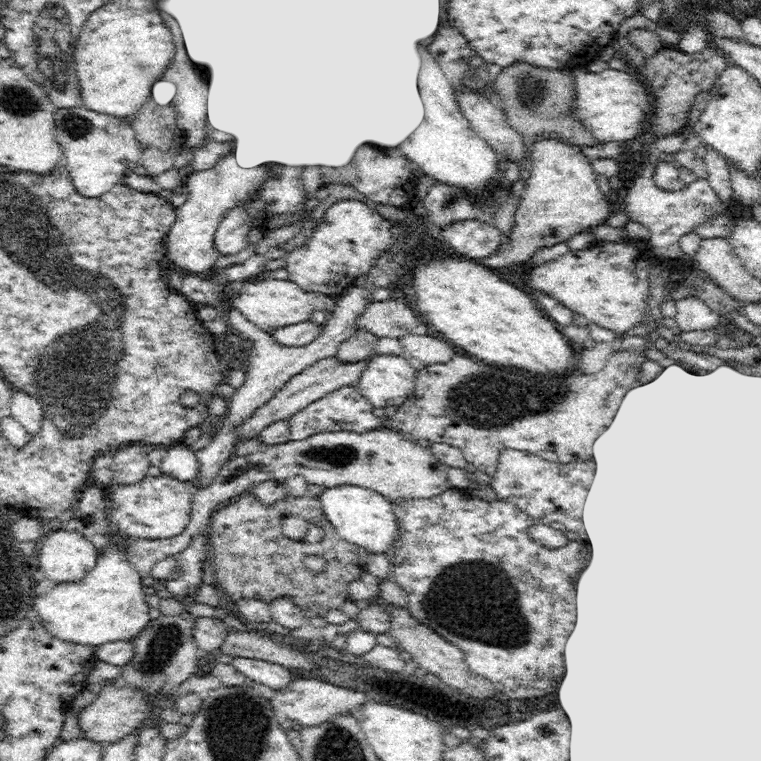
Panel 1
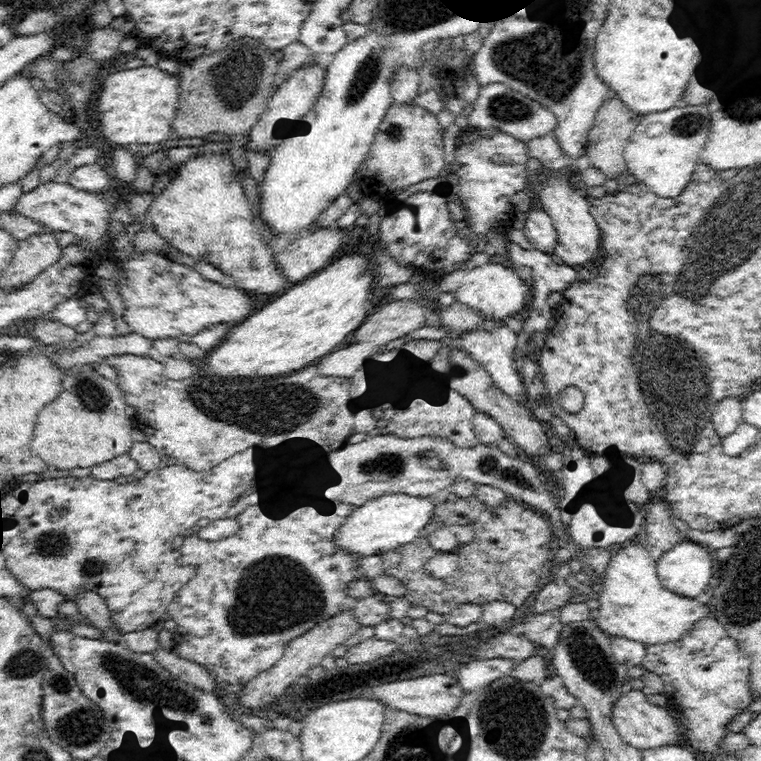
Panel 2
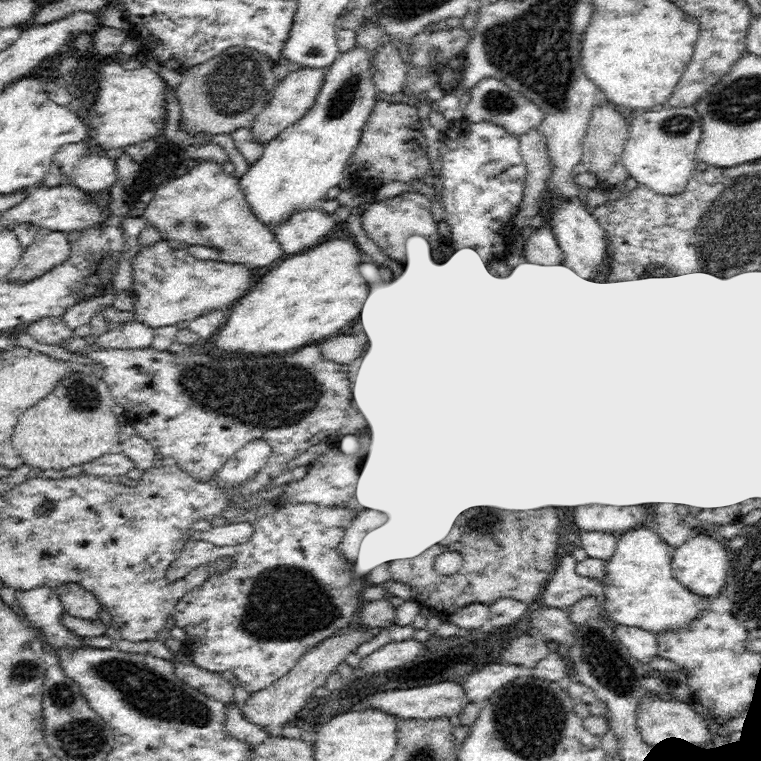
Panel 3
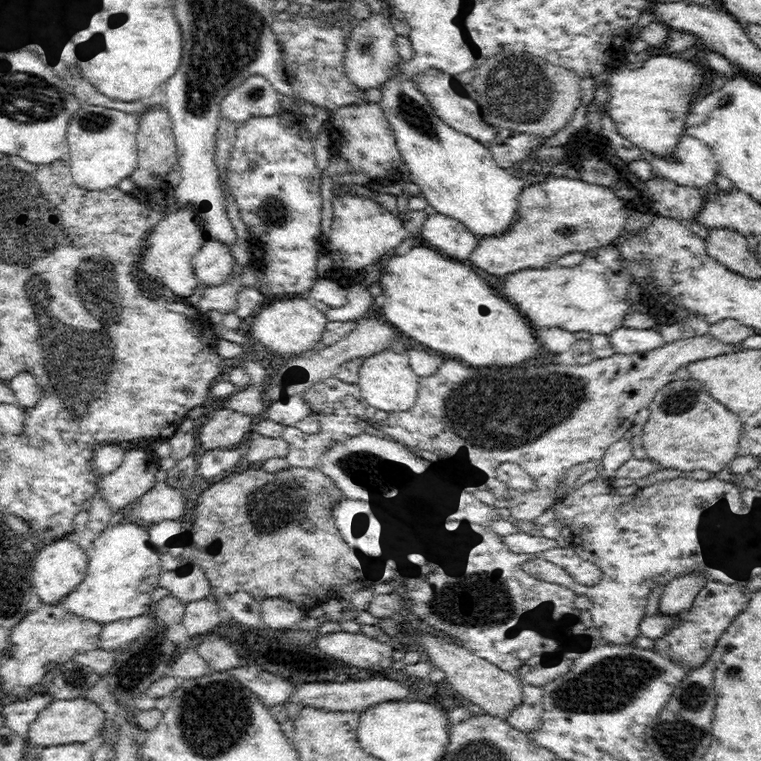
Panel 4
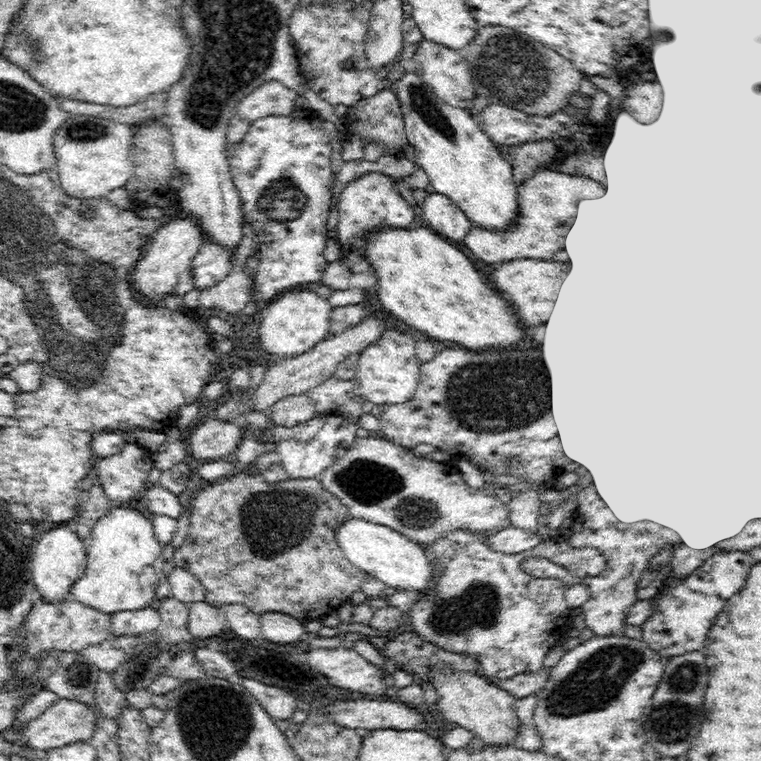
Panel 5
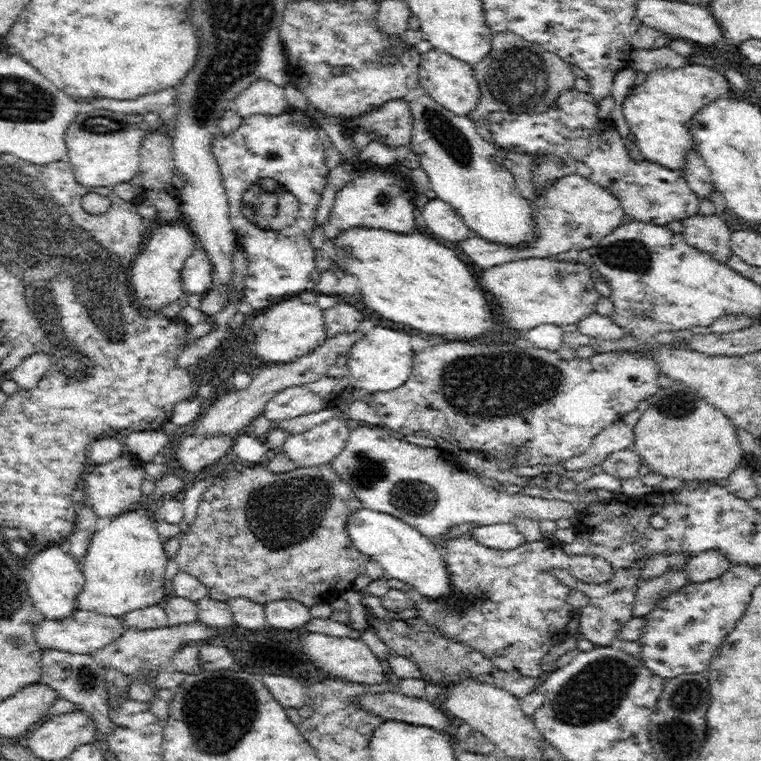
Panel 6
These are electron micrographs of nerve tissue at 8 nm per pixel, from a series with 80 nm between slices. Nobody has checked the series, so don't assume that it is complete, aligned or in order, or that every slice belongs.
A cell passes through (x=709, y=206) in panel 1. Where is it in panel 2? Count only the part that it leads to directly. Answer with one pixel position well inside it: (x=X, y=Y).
(x=58, y=207)

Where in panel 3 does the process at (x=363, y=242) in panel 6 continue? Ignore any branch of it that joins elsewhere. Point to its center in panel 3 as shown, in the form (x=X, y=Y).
(x=315, y=293)

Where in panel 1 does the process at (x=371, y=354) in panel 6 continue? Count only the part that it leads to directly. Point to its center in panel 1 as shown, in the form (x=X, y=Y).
(x=390, y=380)

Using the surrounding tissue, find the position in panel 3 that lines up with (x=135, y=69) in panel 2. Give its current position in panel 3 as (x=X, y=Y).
(x=139, y=70)

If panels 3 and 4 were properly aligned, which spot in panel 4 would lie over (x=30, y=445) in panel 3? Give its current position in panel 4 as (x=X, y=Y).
(x=726, y=444)

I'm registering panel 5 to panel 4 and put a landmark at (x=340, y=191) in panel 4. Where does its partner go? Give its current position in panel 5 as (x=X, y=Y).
(x=349, y=177)

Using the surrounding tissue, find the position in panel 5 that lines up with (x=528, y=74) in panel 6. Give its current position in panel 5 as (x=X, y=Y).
(x=520, y=64)

